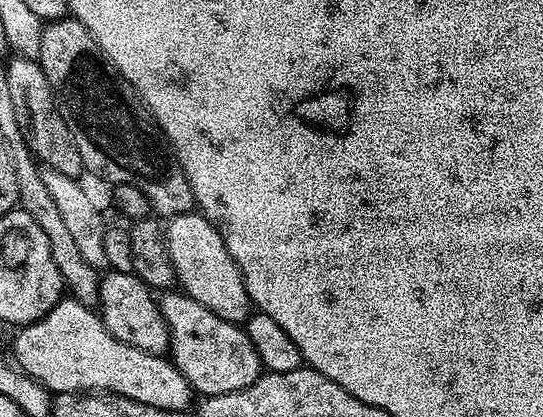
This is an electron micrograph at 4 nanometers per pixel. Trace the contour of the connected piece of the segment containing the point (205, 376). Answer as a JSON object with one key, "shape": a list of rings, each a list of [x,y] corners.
{"shape":[[[173,289],[160,296],[161,312],[169,323],[169,351],[173,364],[187,377],[198,396],[226,395],[247,389],[263,373],[259,353],[251,345],[244,326],[223,321],[207,305],[199,305],[190,295]]]}

